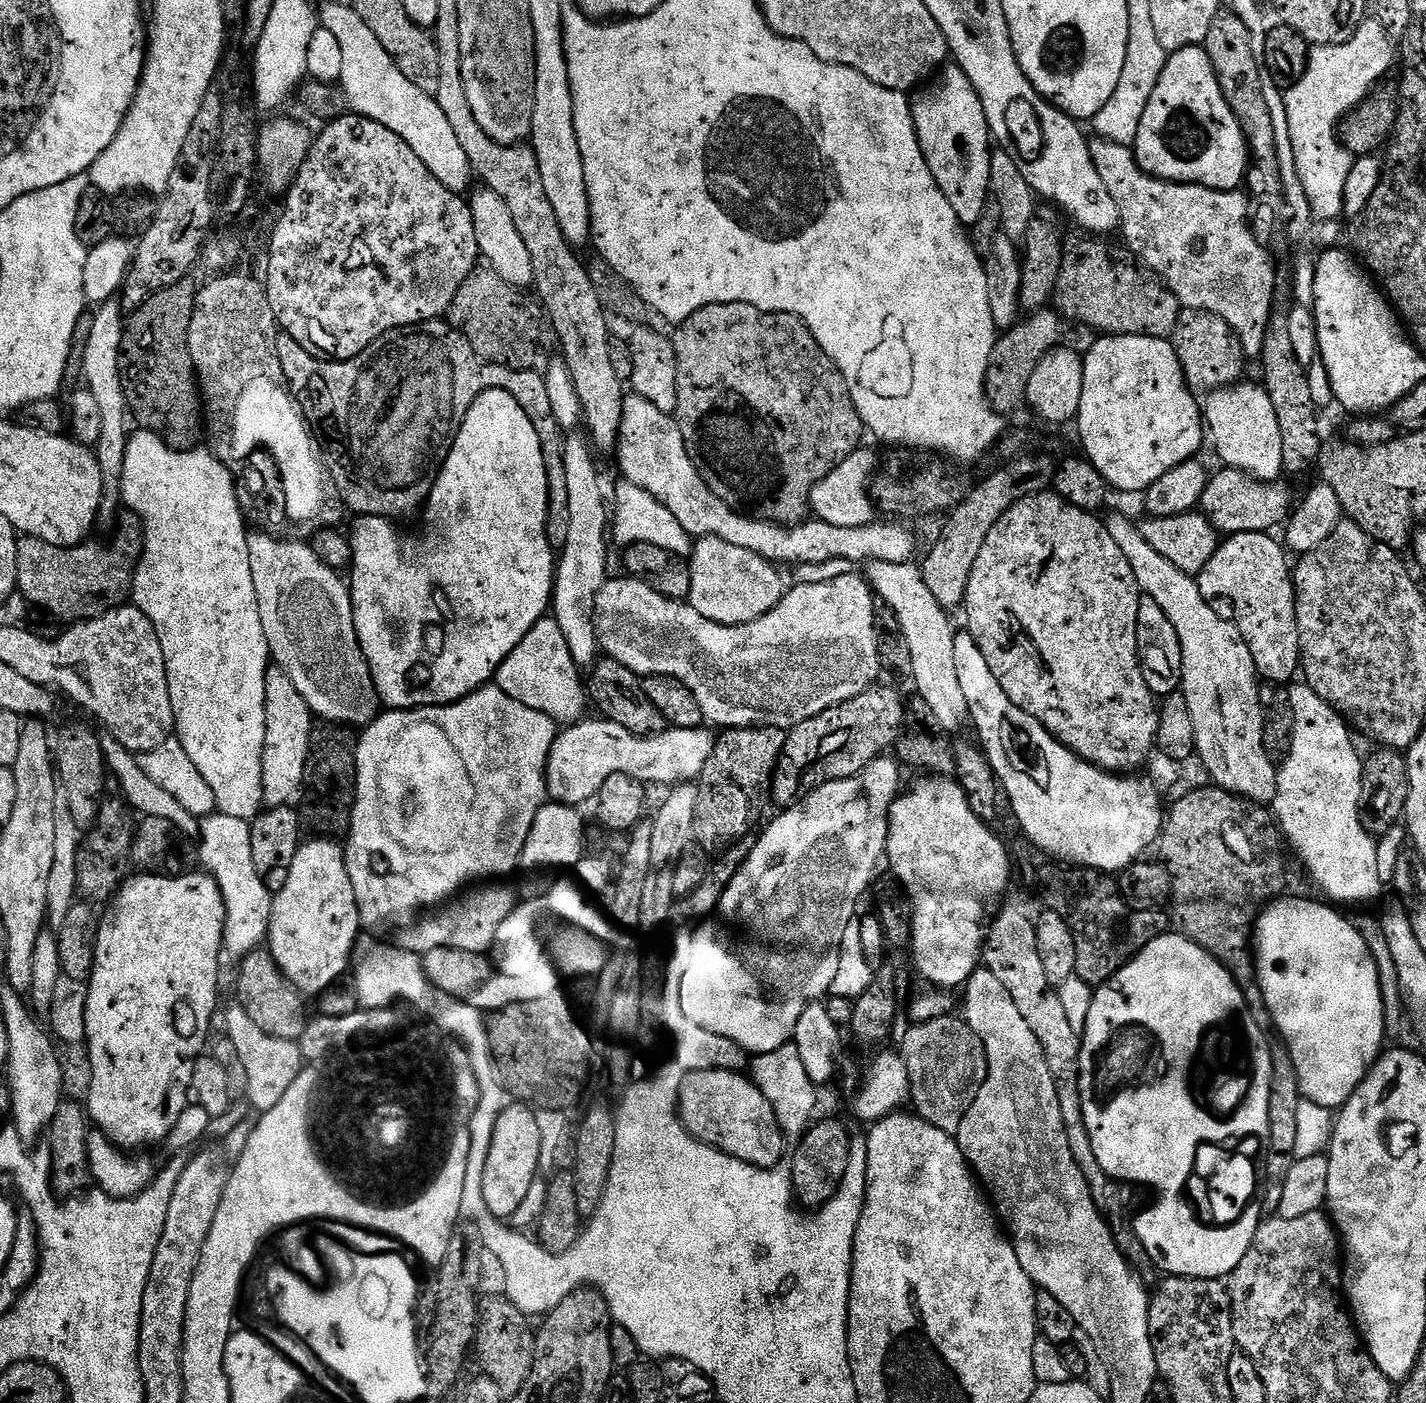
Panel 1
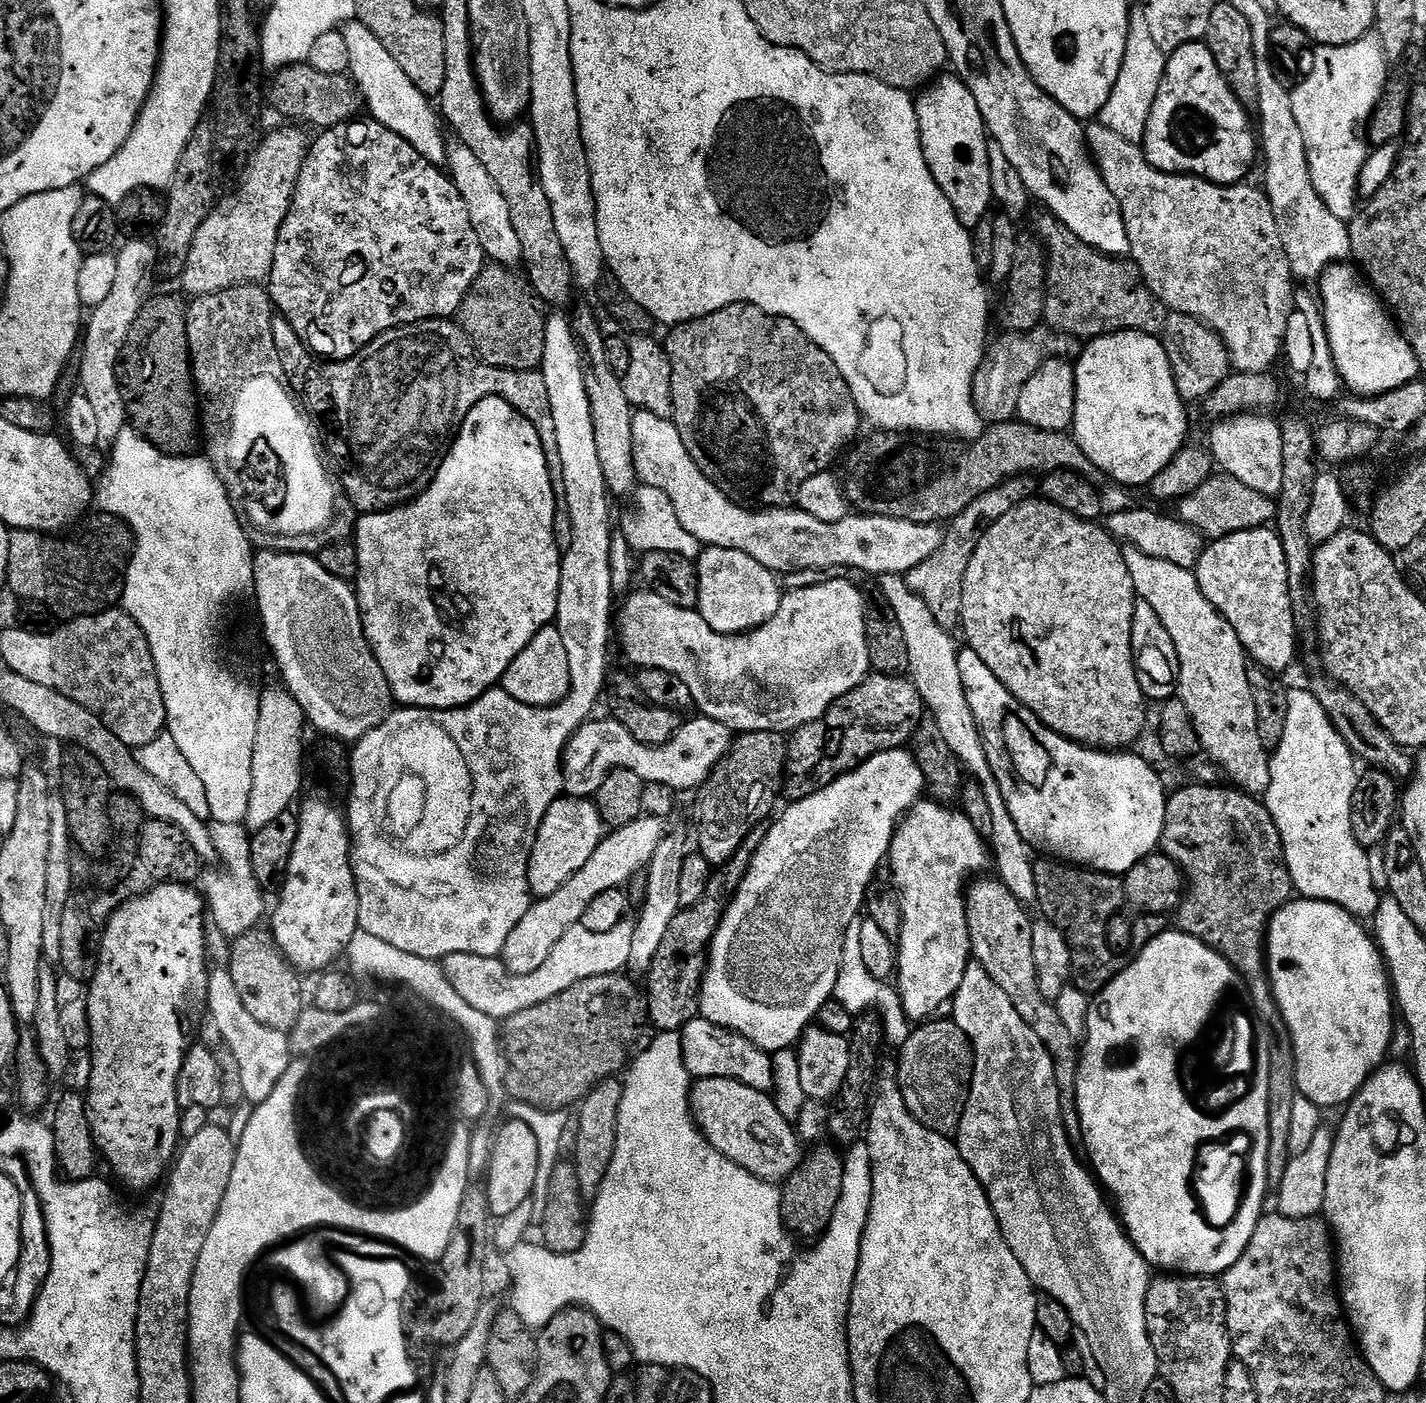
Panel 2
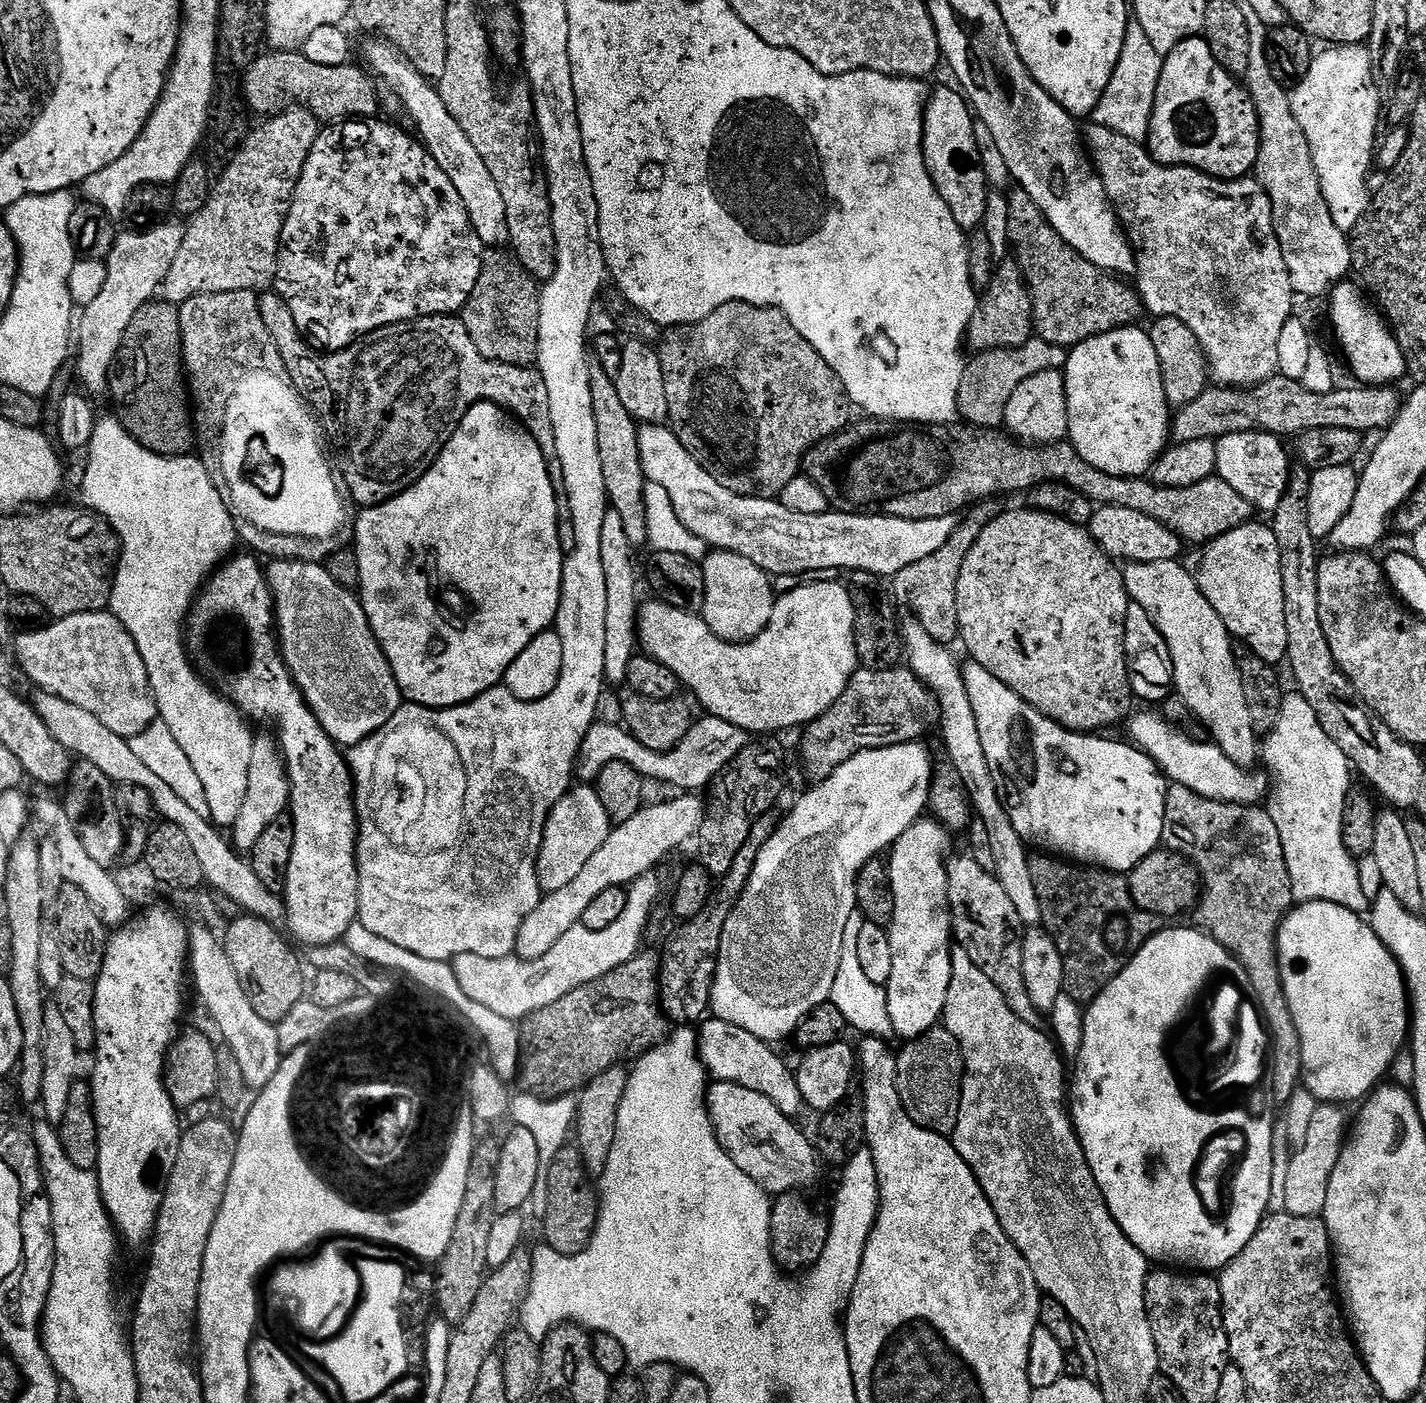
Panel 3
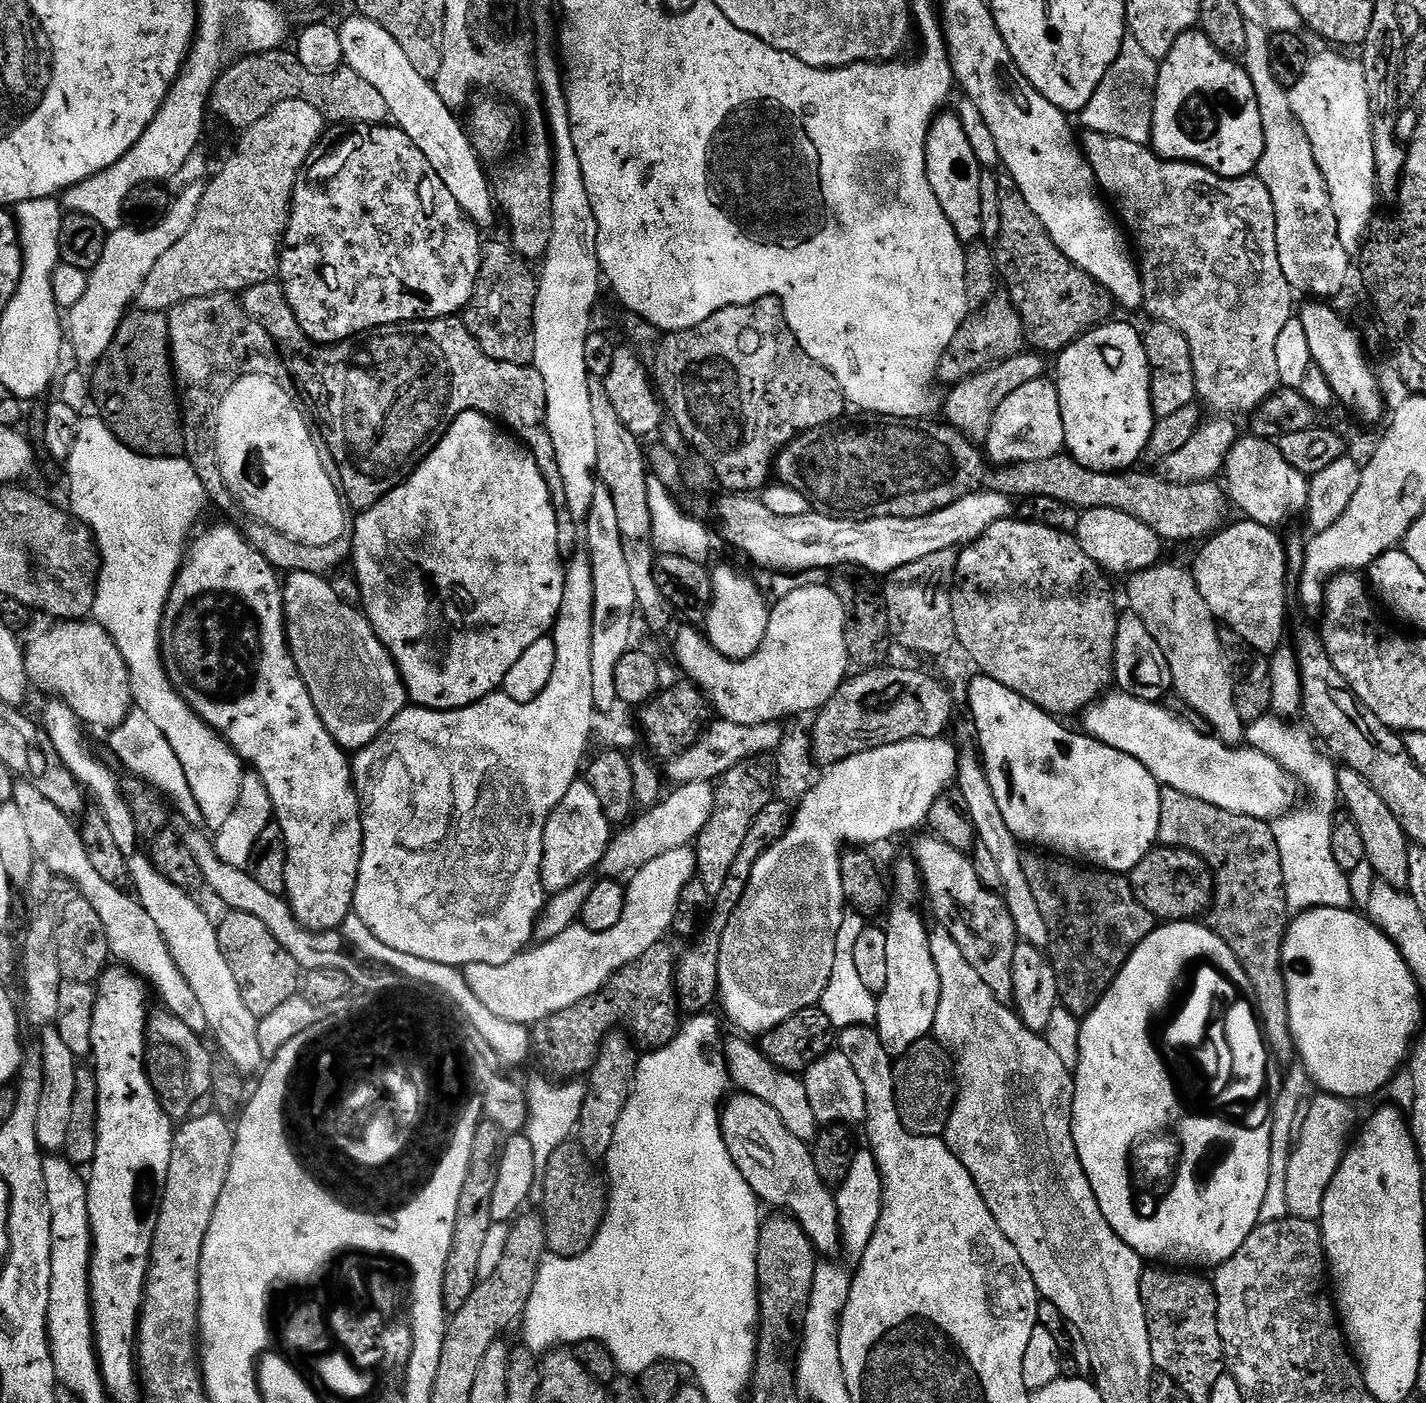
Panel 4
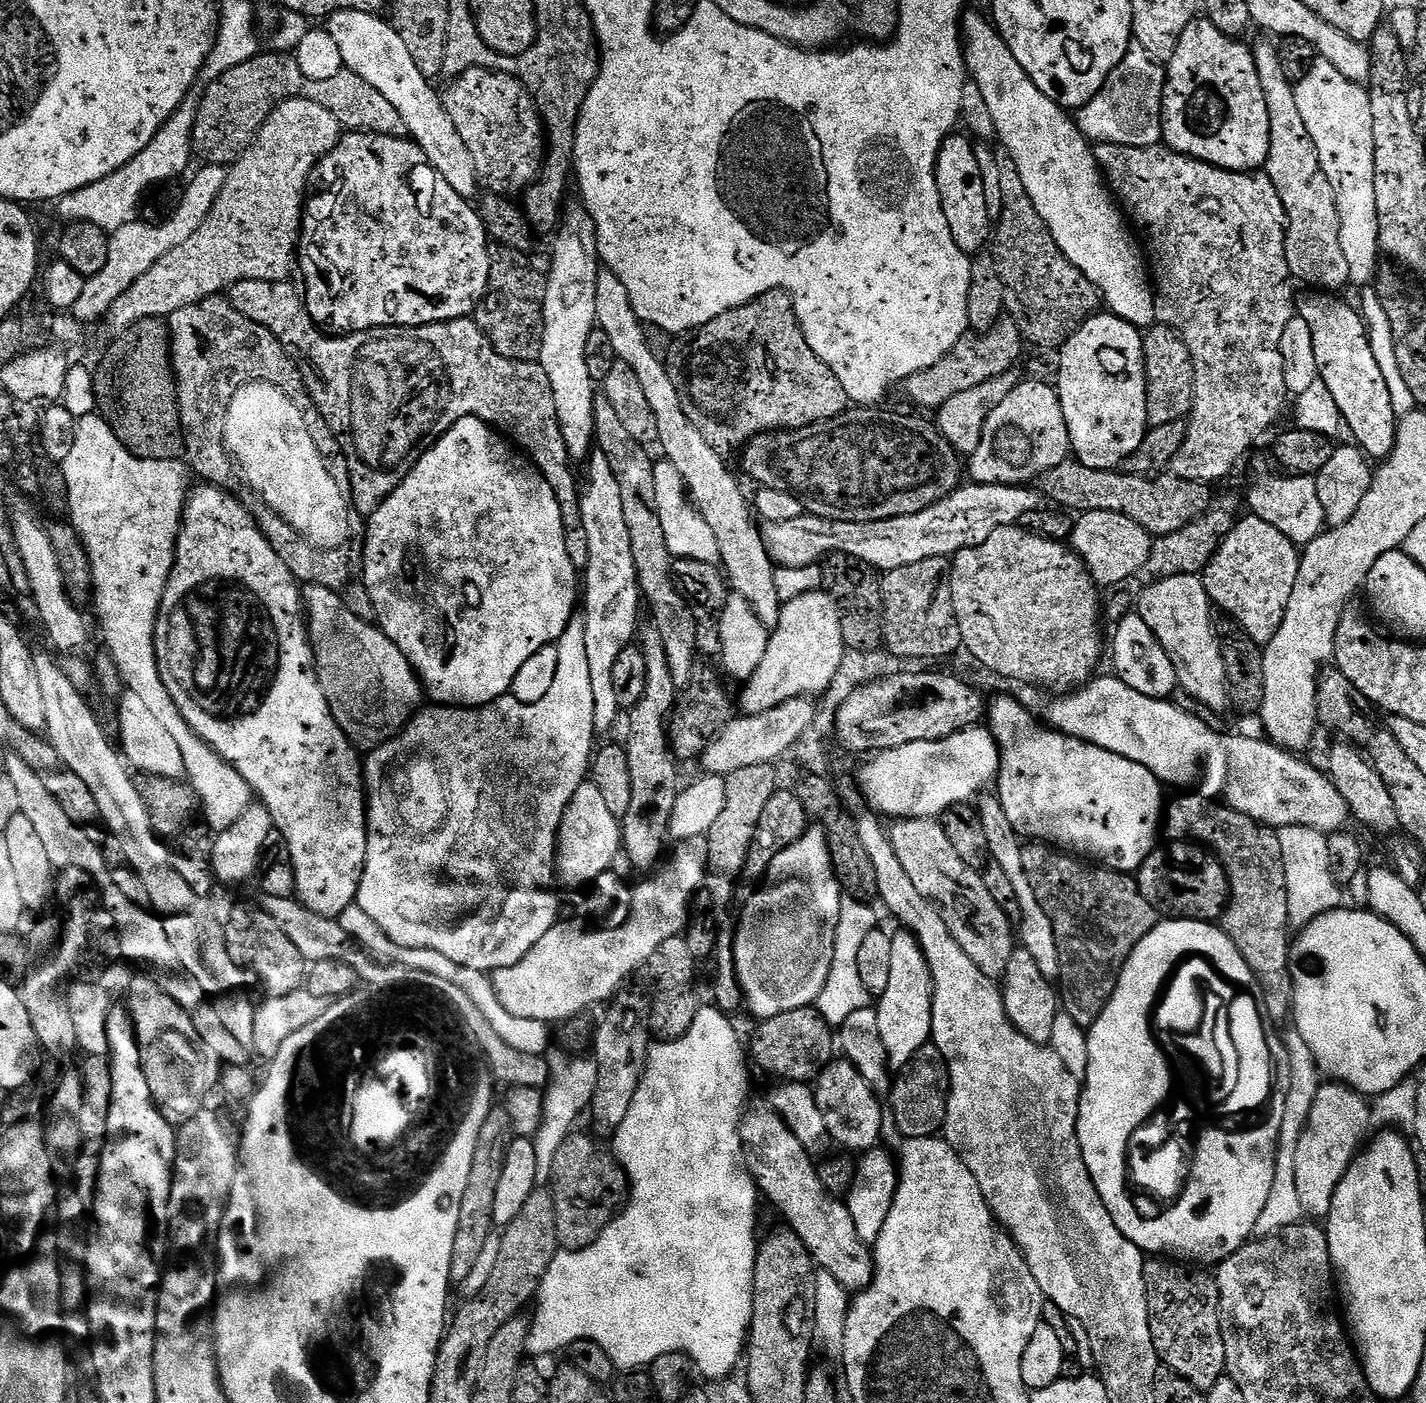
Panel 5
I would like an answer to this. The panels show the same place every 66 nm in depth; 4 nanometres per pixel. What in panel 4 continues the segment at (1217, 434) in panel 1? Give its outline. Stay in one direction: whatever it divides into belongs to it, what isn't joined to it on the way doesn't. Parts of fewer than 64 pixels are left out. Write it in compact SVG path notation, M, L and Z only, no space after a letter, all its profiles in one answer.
M1241 435L1229 450L1223 471L1223 475L1228 476L1226 492L1231 503L1235 507L1237 504L1247 519L1276 530L1279 524L1294 519L1299 512L1300 515L1307 513L1310 480L1294 470L1290 462L1286 462L1279 447L1271 439L1256 436Z

